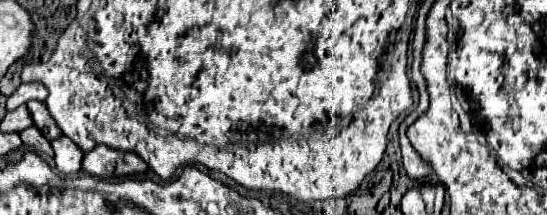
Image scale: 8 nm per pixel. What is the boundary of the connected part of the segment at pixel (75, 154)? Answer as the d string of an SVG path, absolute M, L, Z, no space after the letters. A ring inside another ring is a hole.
M64 135L52 141L52 149L54 149L54 163L58 173L62 175L74 175L80 171L82 167L82 157L84 153Z

